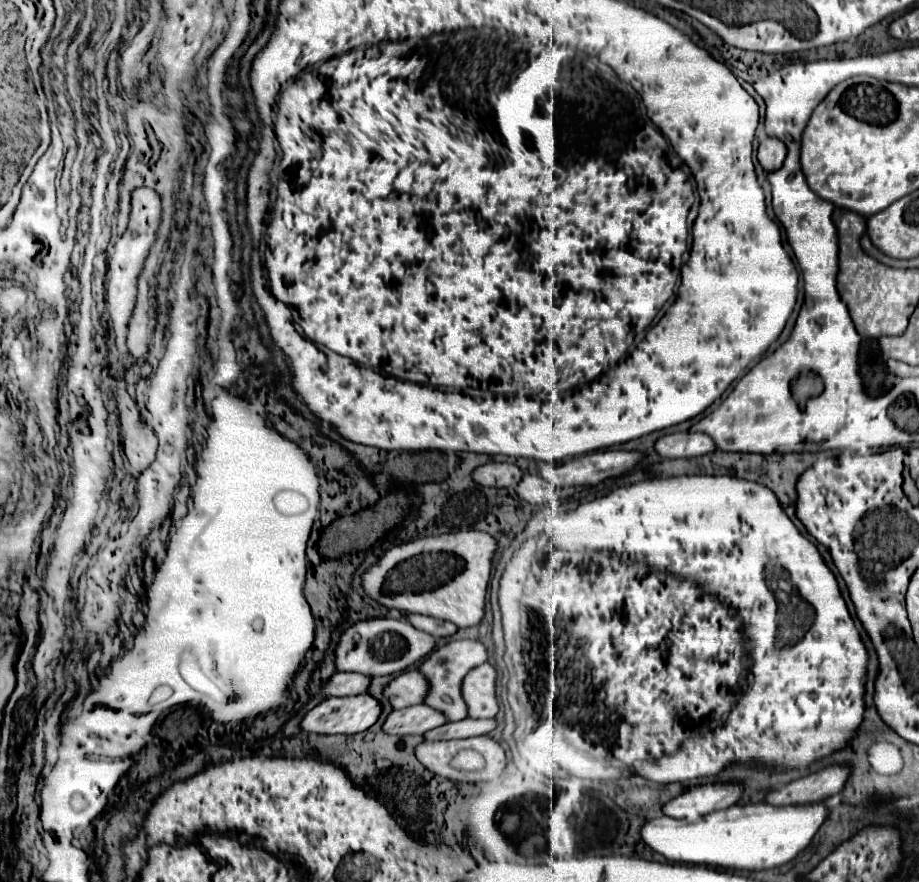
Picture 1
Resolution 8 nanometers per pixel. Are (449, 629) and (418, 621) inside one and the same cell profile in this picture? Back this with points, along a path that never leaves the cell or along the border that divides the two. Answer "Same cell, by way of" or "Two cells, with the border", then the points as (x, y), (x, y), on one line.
Same cell, by way of (434, 630)

